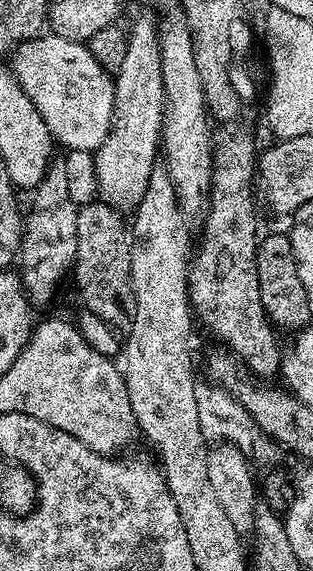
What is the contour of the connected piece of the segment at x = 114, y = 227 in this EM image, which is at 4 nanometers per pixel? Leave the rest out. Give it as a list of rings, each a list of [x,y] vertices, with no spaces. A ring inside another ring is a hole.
[[[94,202],[95,204],[82,205],[77,214],[77,254],[73,265],[73,277],[79,287],[79,296],[83,299],[82,307],[86,311],[97,314],[97,318],[104,320],[110,328],[127,330],[131,326],[131,312],[123,309],[123,304],[134,305],[133,290],[131,289],[131,245],[129,228],[123,225],[124,217],[118,208],[110,208],[108,204]]]

